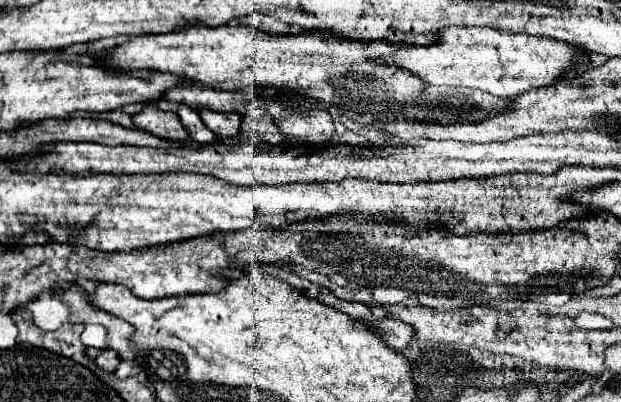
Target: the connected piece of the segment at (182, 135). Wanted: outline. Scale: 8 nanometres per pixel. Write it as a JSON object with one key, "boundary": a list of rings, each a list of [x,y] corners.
{"boundary":[[[145,106],[131,118],[139,130],[147,130],[159,138],[179,138],[179,140],[189,138],[187,130],[183,128],[175,112],[163,112],[157,106]]]}

